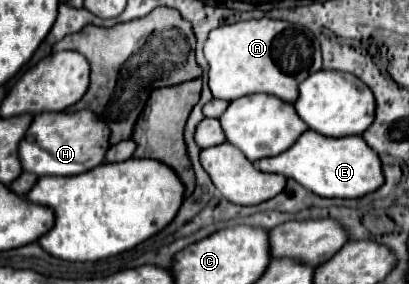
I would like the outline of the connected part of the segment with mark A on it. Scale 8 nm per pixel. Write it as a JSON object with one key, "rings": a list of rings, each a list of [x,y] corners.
{"rings":[[[267,17],[217,27],[215,31],[211,31],[203,51],[209,61],[211,93],[215,99],[225,99],[225,101],[233,101],[251,93],[269,93],[287,103],[295,103],[295,99],[299,97],[299,83],[305,81],[311,73],[321,71],[321,47],[315,35],[301,25],[295,25],[289,21],[267,19]]]}

